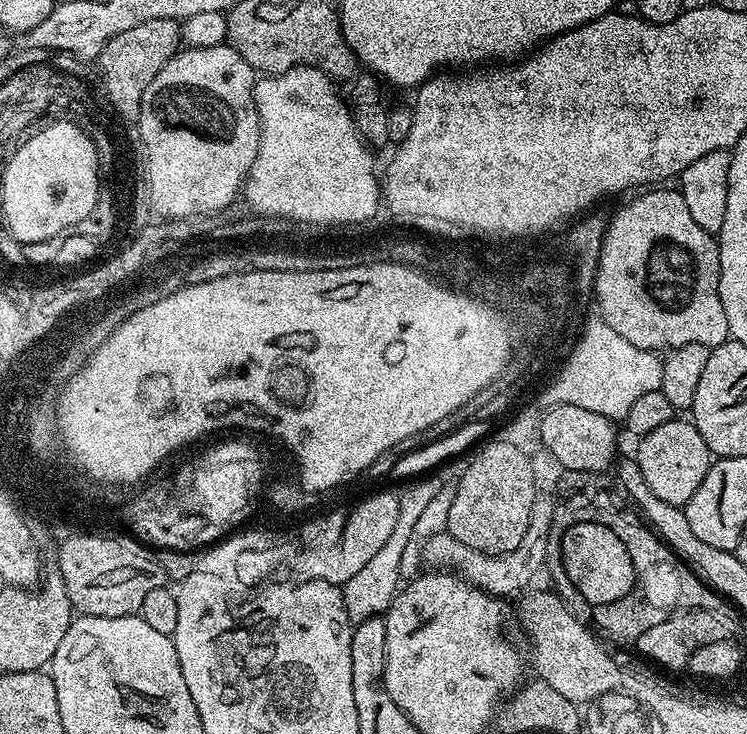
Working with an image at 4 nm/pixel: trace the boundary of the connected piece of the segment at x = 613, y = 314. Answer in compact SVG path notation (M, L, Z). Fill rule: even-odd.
M672 186L641 191L636 194L641 196L611 214L597 266L596 304L600 307L599 315L615 332L642 350L659 353L660 348L671 350L687 344L704 344L711 350L729 339L726 310L722 310L718 294L720 245L713 233L694 222L679 190L668 187Z

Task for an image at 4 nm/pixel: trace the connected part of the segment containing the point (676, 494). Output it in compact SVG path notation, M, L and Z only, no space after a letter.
M677 418L666 422L666 426L658 426L658 430L650 430L650 434L639 437L634 459L642 470L642 478L646 478L646 486L662 502L670 502L670 506L683 508L694 498L694 490L702 486L702 478L710 470L714 457L706 442L702 442L702 434L687 419Z

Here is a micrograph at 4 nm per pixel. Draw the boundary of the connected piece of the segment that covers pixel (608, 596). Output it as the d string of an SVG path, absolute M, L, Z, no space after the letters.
M578 524L569 529L560 544L560 552L564 555L562 570L570 578L570 582L582 594L582 598L588 605L593 606L602 603L611 603L627 595L636 582L633 563L628 554L626 546L613 530L602 524Z

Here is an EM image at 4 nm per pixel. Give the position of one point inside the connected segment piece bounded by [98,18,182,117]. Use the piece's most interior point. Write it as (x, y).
(127, 62)

